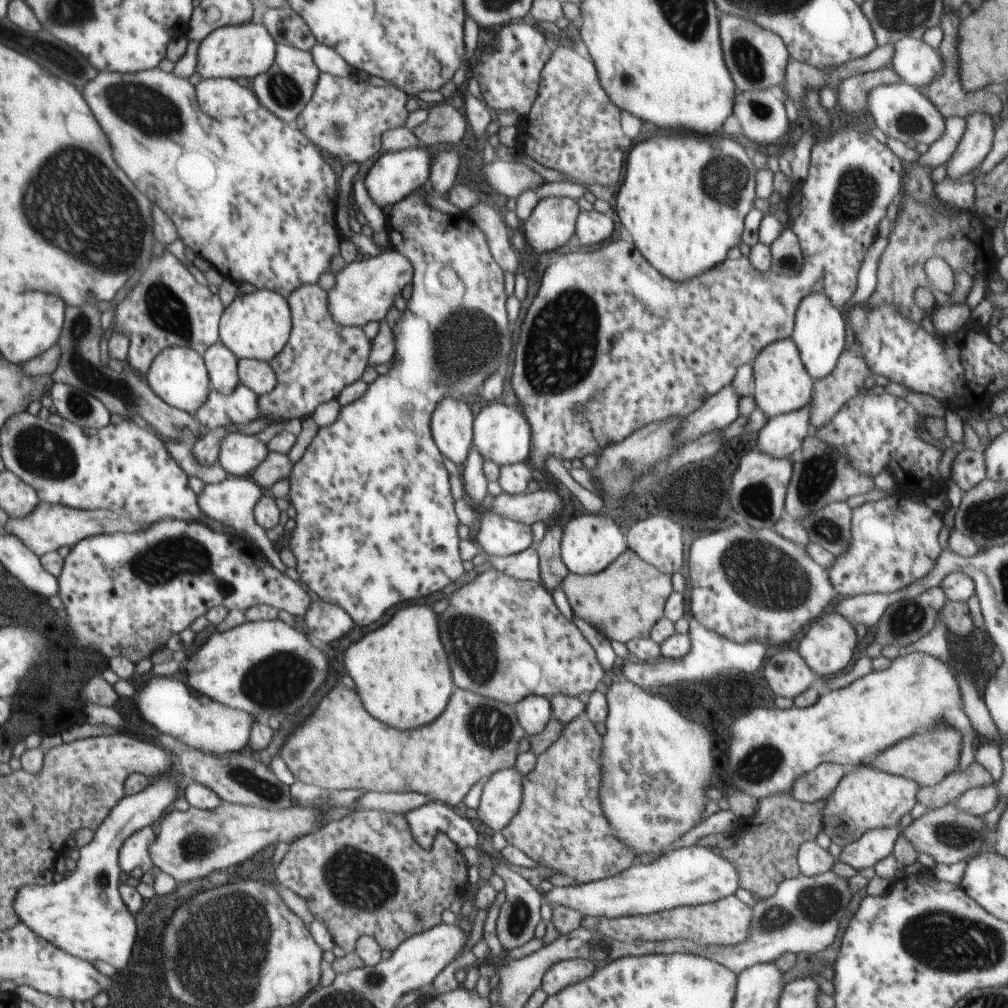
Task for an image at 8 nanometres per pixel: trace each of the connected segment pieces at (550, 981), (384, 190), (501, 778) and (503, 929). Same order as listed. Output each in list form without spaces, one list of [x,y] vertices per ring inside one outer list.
[[[570,959],[550,966],[543,976],[542,990],[549,996],[558,994],[563,988],[590,978],[597,971],[597,966],[584,959]]]
[[[422,148],[404,149],[403,151],[384,151],[374,159],[374,164],[368,171],[364,184],[372,202],[385,212],[393,204],[398,204],[409,194],[422,186],[429,186],[429,170],[434,154],[425,152]]]
[[[500,769],[485,781],[477,813],[492,830],[501,831],[518,812],[522,777],[516,769]]]
[[[502,861],[494,866],[494,873],[500,874],[505,882],[506,900],[500,908],[496,923],[496,934],[504,949],[510,950],[523,944],[535,936],[535,928],[542,920],[540,906],[544,900],[543,888],[532,886],[520,874],[514,872]]]

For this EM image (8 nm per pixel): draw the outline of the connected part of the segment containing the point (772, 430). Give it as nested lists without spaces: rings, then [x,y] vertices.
[[[806,405],[797,411],[770,417],[759,430],[759,451],[775,457],[790,457],[796,452],[810,434],[812,426],[809,422],[811,406]]]

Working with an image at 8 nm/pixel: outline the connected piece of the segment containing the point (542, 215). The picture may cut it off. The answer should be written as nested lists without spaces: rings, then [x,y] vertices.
[[[546,197],[523,222],[523,236],[536,254],[551,252],[567,244],[574,236],[579,215],[576,201],[566,197]]]

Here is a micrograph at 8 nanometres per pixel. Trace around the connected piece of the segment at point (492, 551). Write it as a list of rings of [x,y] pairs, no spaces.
[[[486,509],[476,534],[477,546],[490,556],[512,556],[533,546],[532,527]]]

